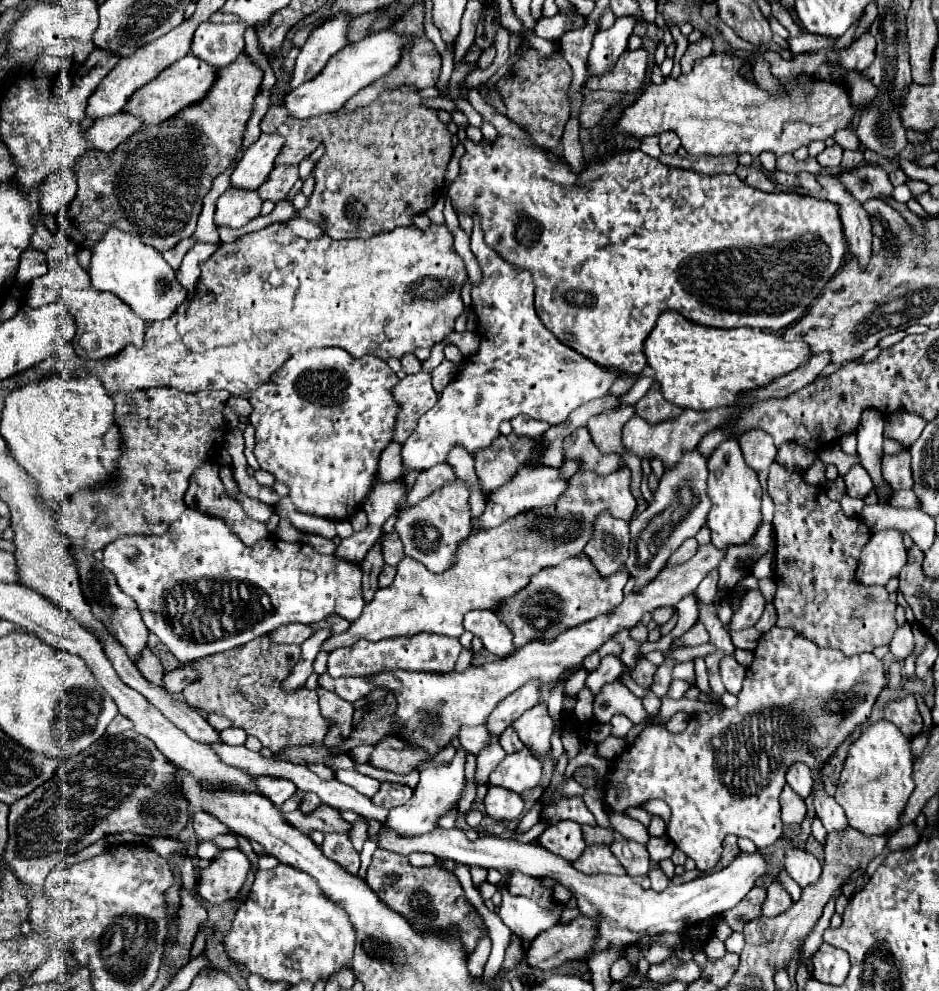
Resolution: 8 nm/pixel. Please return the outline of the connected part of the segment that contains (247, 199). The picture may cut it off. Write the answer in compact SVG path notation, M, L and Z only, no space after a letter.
M228 188L218 198L214 224L218 228L222 226L242 228L254 216L260 214L260 206L262 206L262 200L258 198L256 192L234 192L234 188Z

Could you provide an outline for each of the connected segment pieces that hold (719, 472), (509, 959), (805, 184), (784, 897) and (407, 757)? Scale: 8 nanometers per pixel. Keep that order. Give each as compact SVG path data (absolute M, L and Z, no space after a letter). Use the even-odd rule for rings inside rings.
M728 438L724 440L708 458L708 498L712 500L712 508L708 512L706 524L712 530L712 544L716 548L728 548L728 546L738 546L738 544L746 544L754 532L758 530L760 522L762 522L762 514L760 514L760 504L762 504L762 486L758 480L758 474L744 462L742 450L738 440Z
M512 936L512 942L510 942L508 950L506 950L506 958L504 958L502 968L504 968L504 970L510 970L510 968L516 964L518 958L522 958L522 952L520 952L520 940L518 940L516 936Z
M798 172L798 184L802 190L810 192L814 198L826 198L824 188L818 184L818 180L814 178L814 174L810 172Z
M774 880L774 882L768 886L768 896L766 896L764 904L762 904L761 913L764 916L776 916L776 914L780 914L782 910L790 908L790 904L792 904L790 894Z
M384 736L378 744L374 744L374 752L368 760L368 764L380 768L380 770L390 770L396 774L408 774L414 770L414 766L430 760L430 756L422 756L422 752L414 752L410 744L402 744L396 736Z

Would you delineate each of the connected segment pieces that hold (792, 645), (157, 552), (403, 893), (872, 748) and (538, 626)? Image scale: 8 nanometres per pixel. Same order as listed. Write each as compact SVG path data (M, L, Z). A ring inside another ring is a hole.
M774 626L760 636L754 650L754 662L748 670L750 672L746 674L746 668L738 664L734 656L724 656L720 662L720 678L730 694L738 694L742 690L738 694L738 704L734 708L726 708L720 714L692 714L688 728L680 734L668 732L666 726L646 726L634 744L614 760L614 778L606 782L606 806L610 804L612 810L624 812L628 806L638 806L638 800L640 804L648 800L642 804L642 808L664 818L664 822L670 820L666 834L672 838L676 848L696 862L696 868L702 872L712 870L720 860L722 840L726 834L746 836L756 844L758 850L768 848L782 836L778 796L782 792L788 766L794 762L814 766L816 750L818 762L828 762L840 742L856 726L870 718L870 710L882 686L886 684L886 668L874 654L848 658L838 650L820 648L804 636L798 636L798 632L780 626Z
M186 508L162 536L132 534L110 542L104 548L102 562L116 576L122 592L134 598L148 630L154 632L180 662L226 652L292 622L314 624L330 614L354 622L364 608L364 572L358 562L336 558L334 554L318 554L310 544L282 542L278 538L244 546L222 518L196 508Z
M378 848L368 868L368 884L378 892L378 896L382 896L382 900L386 900L386 904L390 904L390 908L410 916L420 928L436 926L448 932L454 924L458 924L462 928L462 942L466 944L466 950L472 952L476 948L484 930L484 922L478 912L470 916L470 904L466 900L466 894L452 872L440 866L416 868L406 860L406 856Z
M878 720L870 724L860 734L860 738L850 744L834 794L836 802L846 812L848 824L858 828L866 836L896 830L900 826L898 816L914 790L912 762L914 760L910 752L910 742L892 722Z
M582 552L580 556L566 558L558 566L542 570L538 576L530 580L530 584L522 592L518 592L518 596L506 600L504 606L496 610L496 614L512 630L516 648L522 648L532 640L554 640L560 632L568 628L574 628L578 624L584 624L588 620L612 612L624 600L622 590L628 578L630 576L626 568L620 568L618 572L606 578L600 576L592 560L588 560L586 554ZM552 604L562 604L562 606L554 608Z

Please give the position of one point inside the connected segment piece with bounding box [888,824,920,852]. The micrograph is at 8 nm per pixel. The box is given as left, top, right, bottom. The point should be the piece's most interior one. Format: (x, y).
(909, 836)

